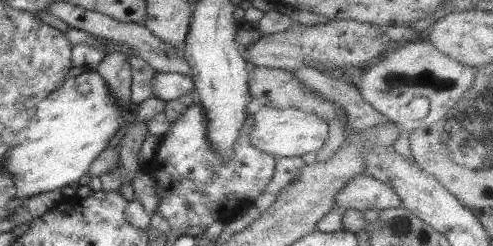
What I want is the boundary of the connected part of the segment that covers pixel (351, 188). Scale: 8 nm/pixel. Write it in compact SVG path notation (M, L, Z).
M360 174L346 182L334 196L337 209L356 209L366 212L372 209L390 209L401 205L401 199L393 189L368 175Z

